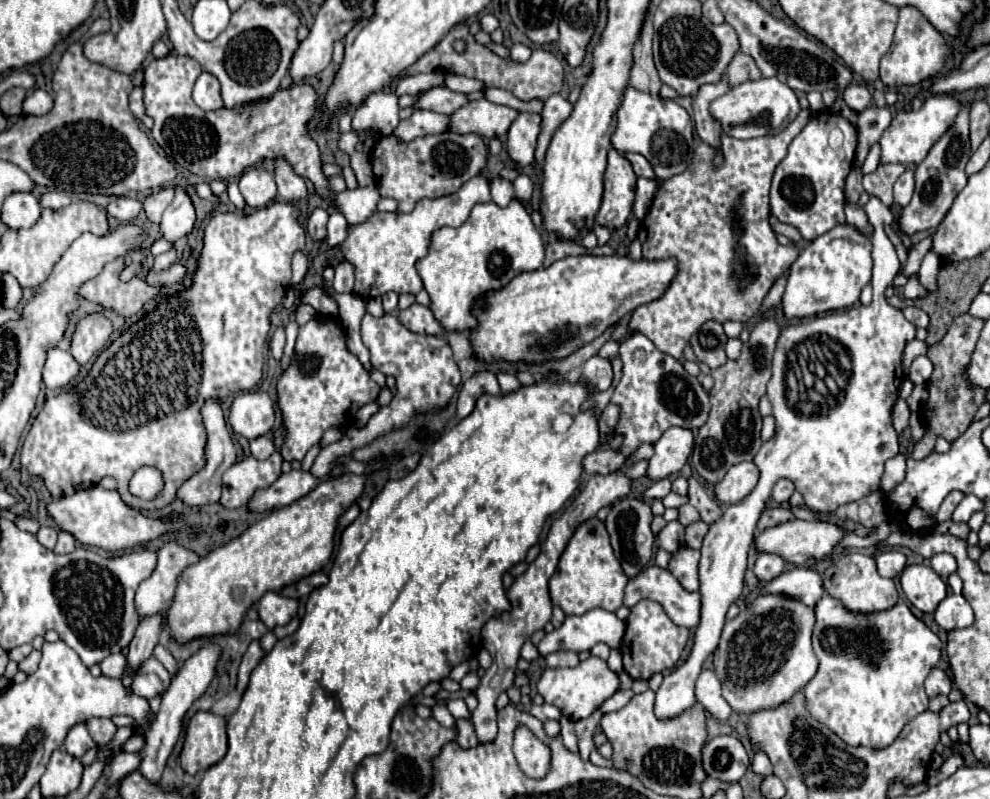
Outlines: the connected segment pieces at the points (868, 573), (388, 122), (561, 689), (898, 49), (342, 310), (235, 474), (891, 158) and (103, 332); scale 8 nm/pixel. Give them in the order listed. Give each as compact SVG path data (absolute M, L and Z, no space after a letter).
M849 552L841 560L831 564L825 570L823 580L825 580L823 582L825 592L831 598L839 600L853 614L871 614L871 612L889 610L889 608L893 608L897 604L897 598L899 598L893 580L881 578L877 574L875 560L871 556L865 556L865 554L859 554L859 552Z
M391 90L369 94L367 100L355 110L353 116L353 130L379 128L383 136L391 134L397 124L399 124L397 94Z
M595 656L579 662L573 668L547 668L537 682L537 692L543 696L543 700L547 704L557 706L573 722L591 716L617 690L619 690L617 674L609 670L605 660L595 658Z
M913 6L899 8L899 22L895 28L895 38L891 44L891 50L881 60L881 82L889 88L895 86L907 86L907 84L919 84L931 76L935 76L947 56L949 48L943 40L943 36L931 26L931 22Z
M353 292L351 294L335 294L335 300L339 302L339 318L341 318L341 326L345 330L345 336L347 336L349 352L359 358L363 368L371 370L369 350L361 342L361 334L359 334L359 324L361 324L361 318L365 314L367 302Z
M275 450L267 460L259 462L247 456L243 462L233 464L223 474L223 496L225 508L239 508L247 504L257 490L269 488L281 476L281 454Z
M929 96L921 110L907 110L895 114L891 126L881 136L881 164L889 162L915 162L919 164L927 156L931 144L951 126L951 120L957 116L961 104L951 96Z
M101 314L85 316L75 330L73 342L71 342L71 354L79 364L91 364L101 350L107 346L109 338L113 334L111 322Z

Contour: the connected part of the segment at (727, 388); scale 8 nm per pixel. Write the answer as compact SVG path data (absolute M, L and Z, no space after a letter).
M765 314L749 334L749 340L743 344L741 356L737 360L727 360L721 368L711 372L715 384L709 392L711 412L709 420L695 432L695 448L691 456L693 468L707 482L717 484L723 480L725 472L735 464L743 462L749 456L755 456L761 448L761 420L759 400L765 394L767 382L771 380L771 364L777 338L781 334L775 314Z

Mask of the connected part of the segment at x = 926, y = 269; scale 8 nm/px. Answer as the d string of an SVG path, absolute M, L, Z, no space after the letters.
M927 252L923 258L923 264L919 268L919 280L925 288L935 290L935 276L939 270L939 256L935 252Z

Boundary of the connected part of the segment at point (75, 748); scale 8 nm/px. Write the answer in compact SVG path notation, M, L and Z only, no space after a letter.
M75 724L69 732L67 732L67 738L63 742L63 748L75 756L75 758L81 758L89 748L93 746L93 740L85 728L85 724Z

